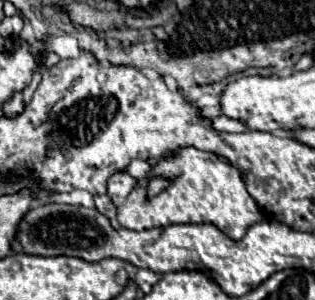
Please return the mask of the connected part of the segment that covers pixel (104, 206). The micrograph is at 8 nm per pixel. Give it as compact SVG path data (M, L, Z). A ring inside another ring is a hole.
M107 194L95 196L95 206L97 206L97 210L99 210L101 214L105 214L105 216L111 220L111 224L113 224L115 228L119 228L119 222L117 222L117 216L115 216L115 204L111 202L111 198L109 198Z

